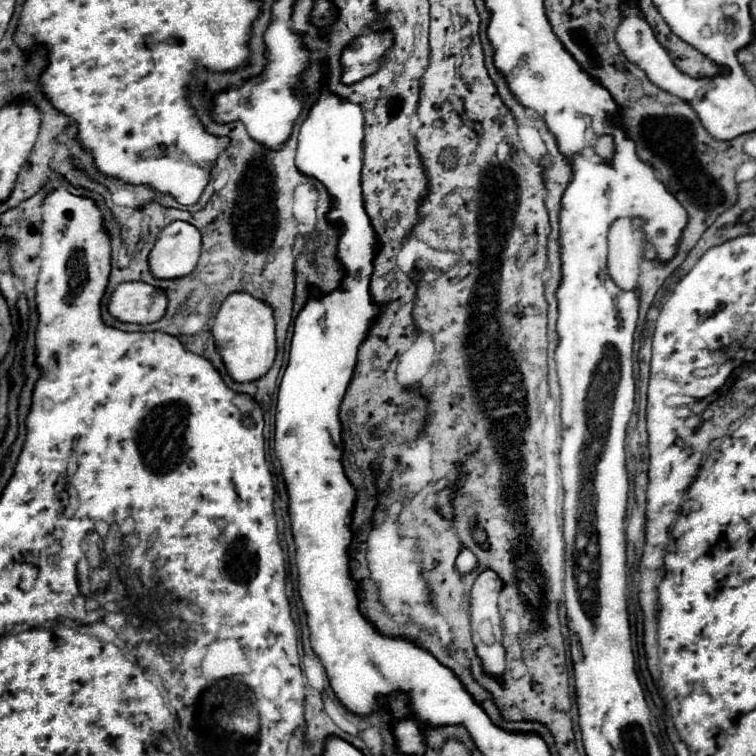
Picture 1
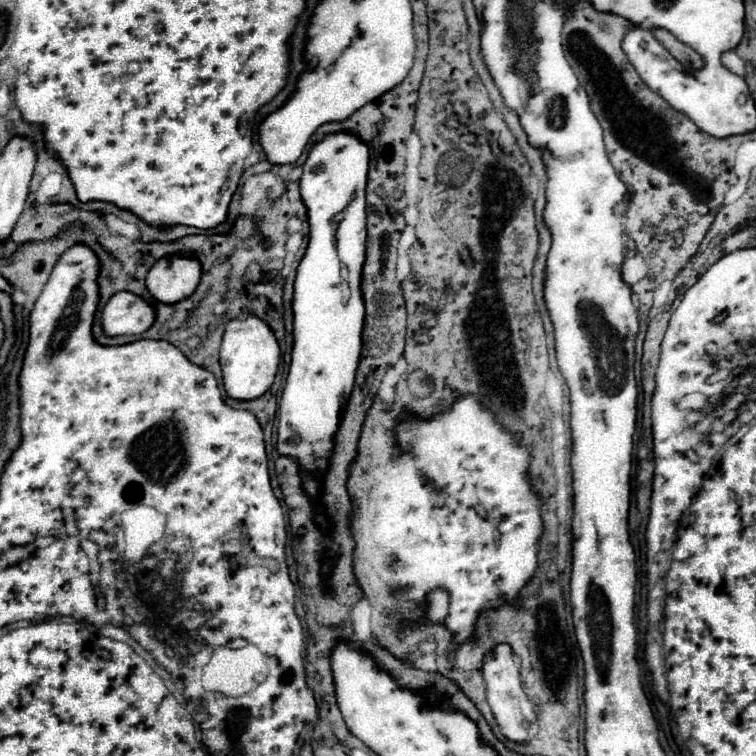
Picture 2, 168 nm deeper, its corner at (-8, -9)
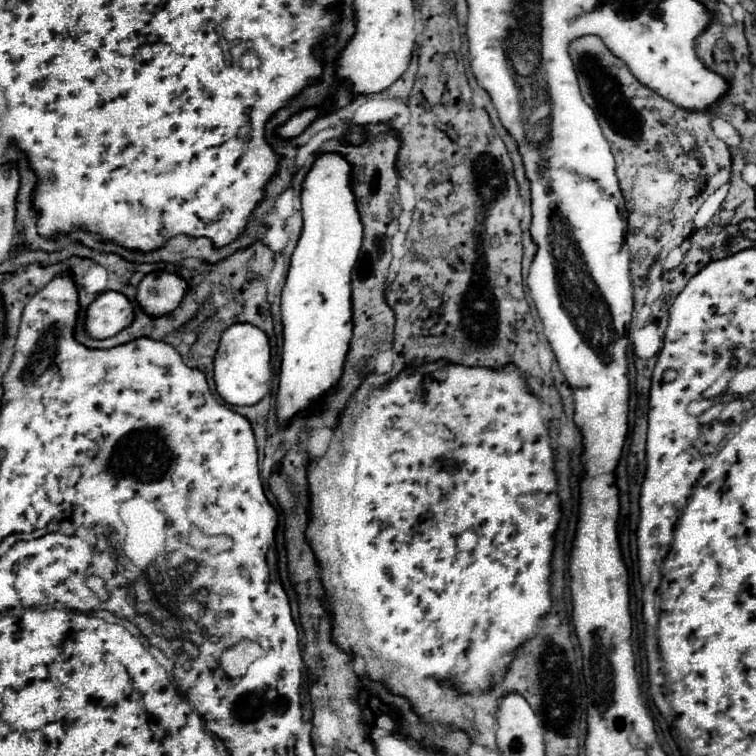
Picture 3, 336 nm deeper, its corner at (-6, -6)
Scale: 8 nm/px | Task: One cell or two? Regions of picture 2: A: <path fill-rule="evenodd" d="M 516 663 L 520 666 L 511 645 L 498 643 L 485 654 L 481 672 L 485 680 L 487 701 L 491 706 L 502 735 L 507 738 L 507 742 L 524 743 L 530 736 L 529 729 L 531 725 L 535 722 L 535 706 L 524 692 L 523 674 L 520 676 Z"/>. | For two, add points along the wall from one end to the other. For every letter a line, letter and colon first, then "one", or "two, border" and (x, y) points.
A: one

